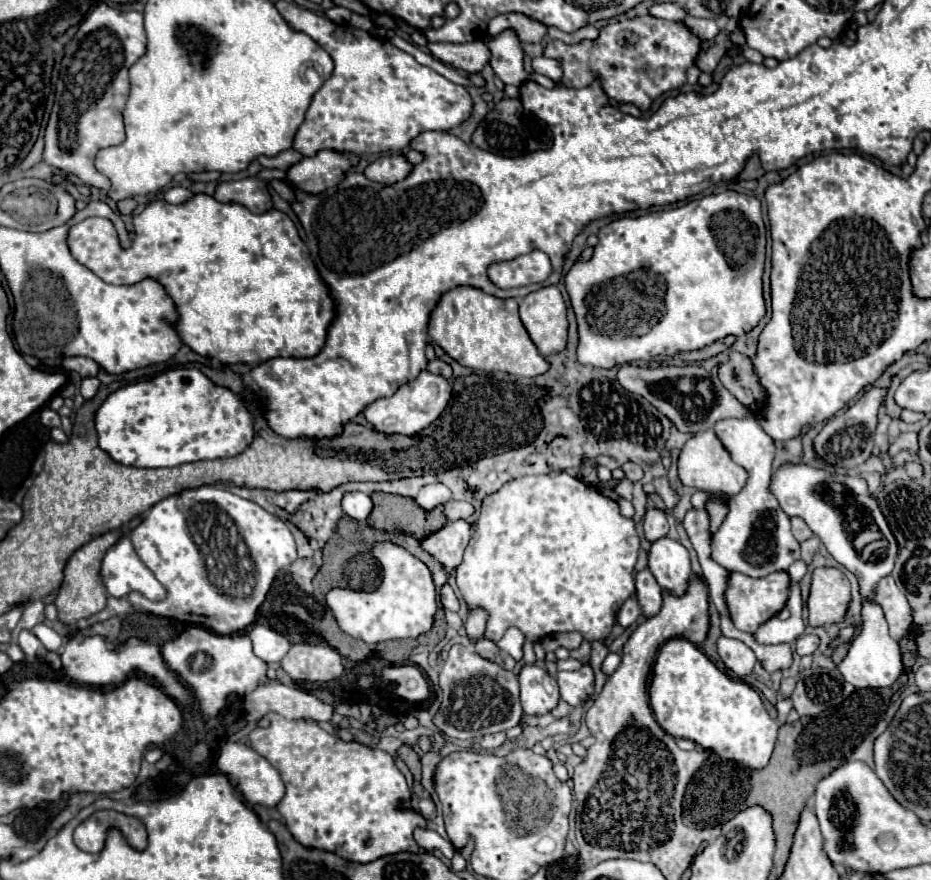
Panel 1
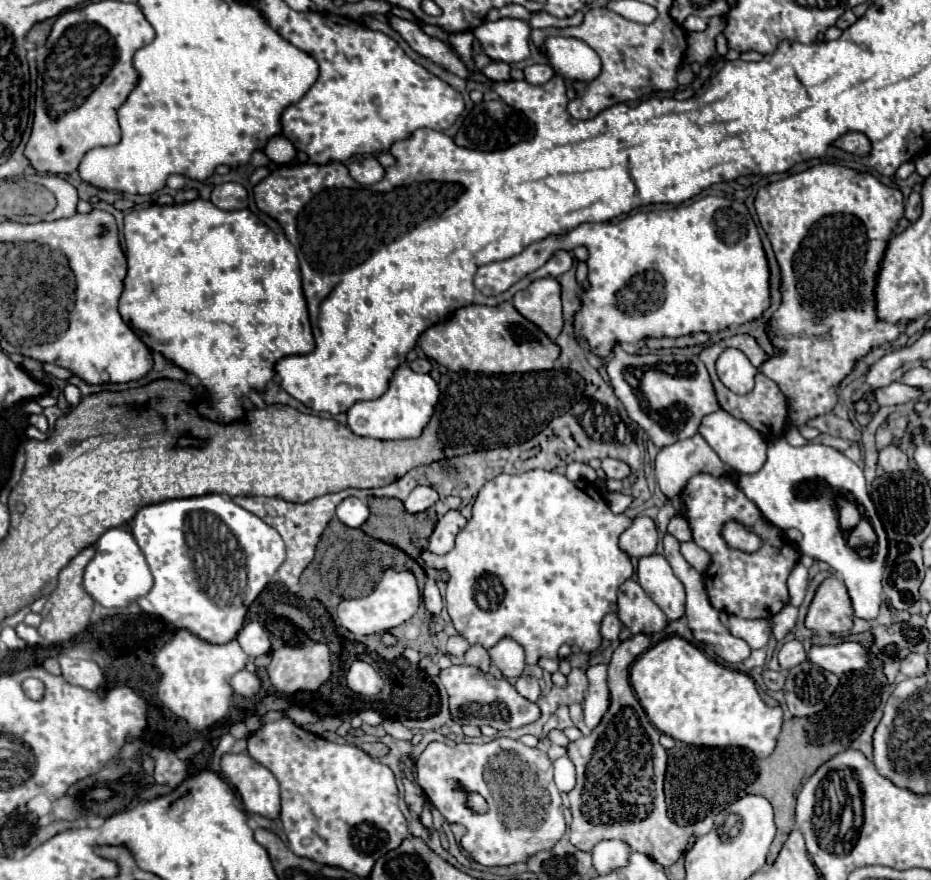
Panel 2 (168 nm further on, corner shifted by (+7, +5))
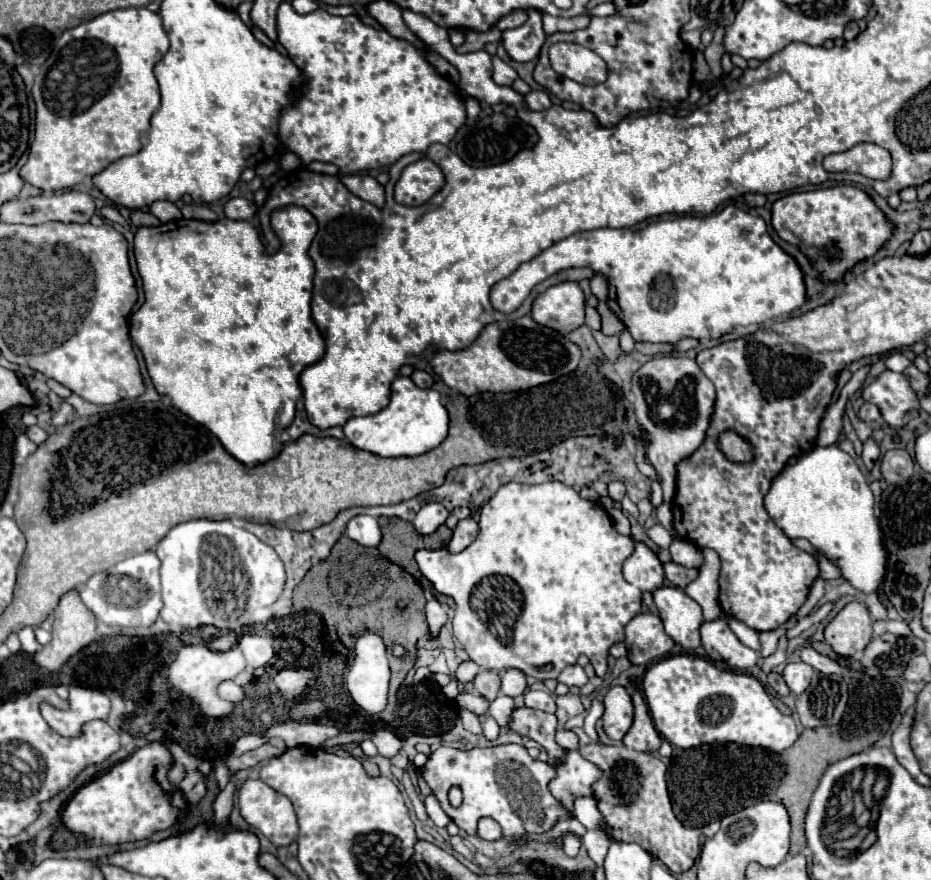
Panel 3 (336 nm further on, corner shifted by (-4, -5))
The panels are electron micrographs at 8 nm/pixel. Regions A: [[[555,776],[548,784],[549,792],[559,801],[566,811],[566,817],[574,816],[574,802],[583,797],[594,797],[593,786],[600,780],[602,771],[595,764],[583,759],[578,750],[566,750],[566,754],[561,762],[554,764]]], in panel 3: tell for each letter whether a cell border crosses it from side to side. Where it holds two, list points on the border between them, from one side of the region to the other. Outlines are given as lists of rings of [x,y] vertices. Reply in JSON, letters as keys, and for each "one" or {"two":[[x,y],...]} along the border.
{"A":"one"}

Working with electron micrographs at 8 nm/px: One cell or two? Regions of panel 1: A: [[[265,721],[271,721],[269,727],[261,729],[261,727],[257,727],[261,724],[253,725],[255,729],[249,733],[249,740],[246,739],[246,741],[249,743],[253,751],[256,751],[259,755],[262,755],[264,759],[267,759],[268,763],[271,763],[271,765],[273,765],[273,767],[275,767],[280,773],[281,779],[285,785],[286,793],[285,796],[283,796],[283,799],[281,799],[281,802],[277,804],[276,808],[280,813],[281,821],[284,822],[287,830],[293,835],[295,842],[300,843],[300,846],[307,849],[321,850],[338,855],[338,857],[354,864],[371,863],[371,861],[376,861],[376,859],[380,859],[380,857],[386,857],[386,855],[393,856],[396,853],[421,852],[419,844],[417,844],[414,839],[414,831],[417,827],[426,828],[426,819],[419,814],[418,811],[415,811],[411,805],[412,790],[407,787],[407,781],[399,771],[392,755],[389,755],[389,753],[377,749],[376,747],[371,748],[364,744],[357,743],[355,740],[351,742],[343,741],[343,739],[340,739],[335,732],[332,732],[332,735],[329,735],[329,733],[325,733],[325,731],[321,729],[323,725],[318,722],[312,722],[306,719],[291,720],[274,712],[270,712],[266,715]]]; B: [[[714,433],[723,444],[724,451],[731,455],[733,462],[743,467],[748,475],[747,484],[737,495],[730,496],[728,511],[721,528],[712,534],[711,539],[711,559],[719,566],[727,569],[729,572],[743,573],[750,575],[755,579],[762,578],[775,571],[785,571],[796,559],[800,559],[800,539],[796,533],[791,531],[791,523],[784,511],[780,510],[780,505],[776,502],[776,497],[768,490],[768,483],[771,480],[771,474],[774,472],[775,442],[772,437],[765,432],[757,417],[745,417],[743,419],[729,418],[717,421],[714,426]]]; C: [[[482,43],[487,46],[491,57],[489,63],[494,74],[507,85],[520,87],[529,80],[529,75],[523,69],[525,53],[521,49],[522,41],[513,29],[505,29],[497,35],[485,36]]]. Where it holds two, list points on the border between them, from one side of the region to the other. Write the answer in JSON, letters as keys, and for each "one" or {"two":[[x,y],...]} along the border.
{"A":"one","B":"one","C":"one"}

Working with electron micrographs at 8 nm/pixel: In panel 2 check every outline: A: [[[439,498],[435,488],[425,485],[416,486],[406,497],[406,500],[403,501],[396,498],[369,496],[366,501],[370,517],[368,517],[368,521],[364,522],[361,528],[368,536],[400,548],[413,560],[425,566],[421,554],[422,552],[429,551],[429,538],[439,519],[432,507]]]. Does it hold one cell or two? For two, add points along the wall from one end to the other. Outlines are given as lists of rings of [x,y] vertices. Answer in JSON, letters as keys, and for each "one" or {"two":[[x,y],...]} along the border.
{"A":{"two":[[403,501],[404,508],[411,513],[425,509],[431,510]]}}

